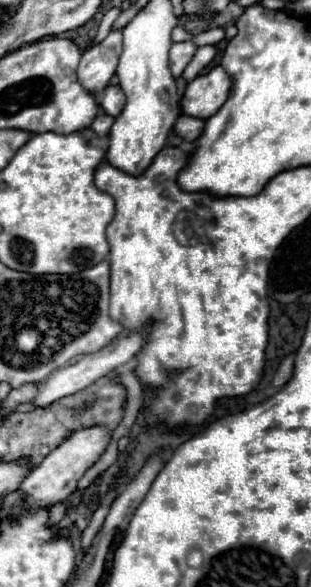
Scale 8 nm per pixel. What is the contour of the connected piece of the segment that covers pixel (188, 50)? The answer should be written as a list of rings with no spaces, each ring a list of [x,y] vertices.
[[[179,42],[173,44],[169,50],[169,64],[171,64],[171,72],[175,78],[179,78],[185,70],[185,66],[191,62],[193,54],[195,54],[195,44],[193,42]]]

